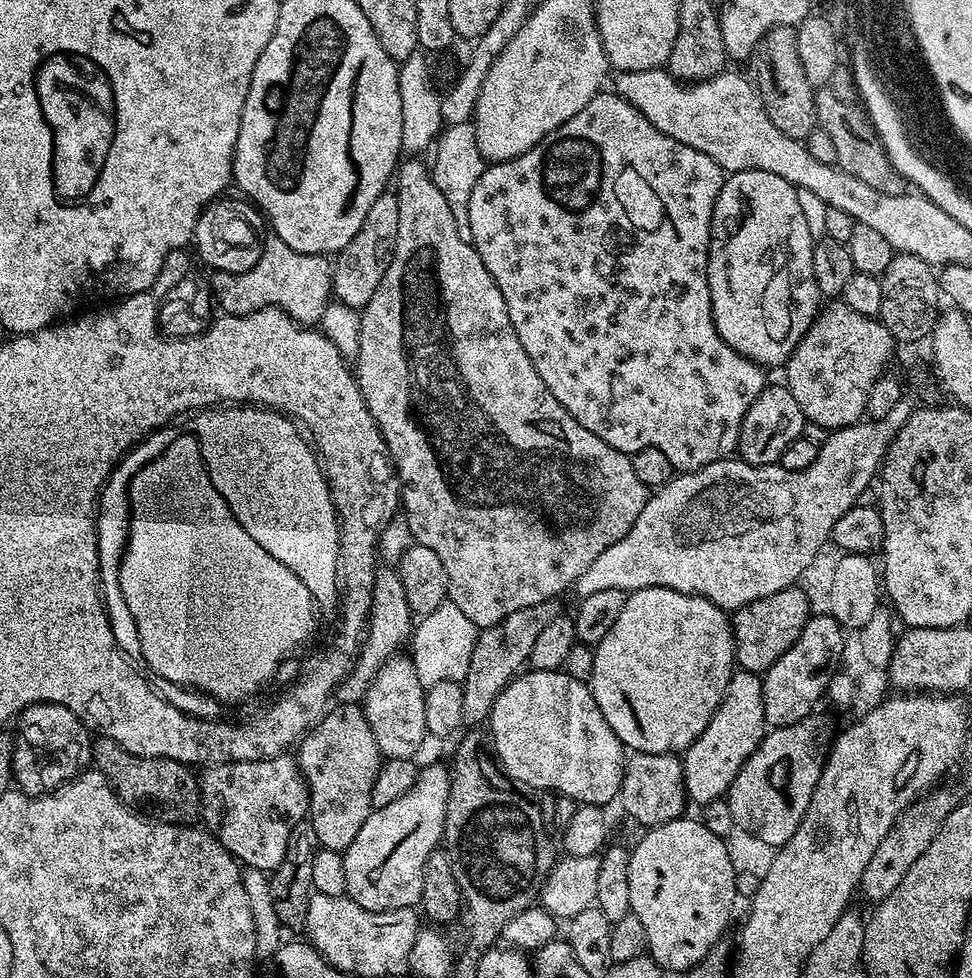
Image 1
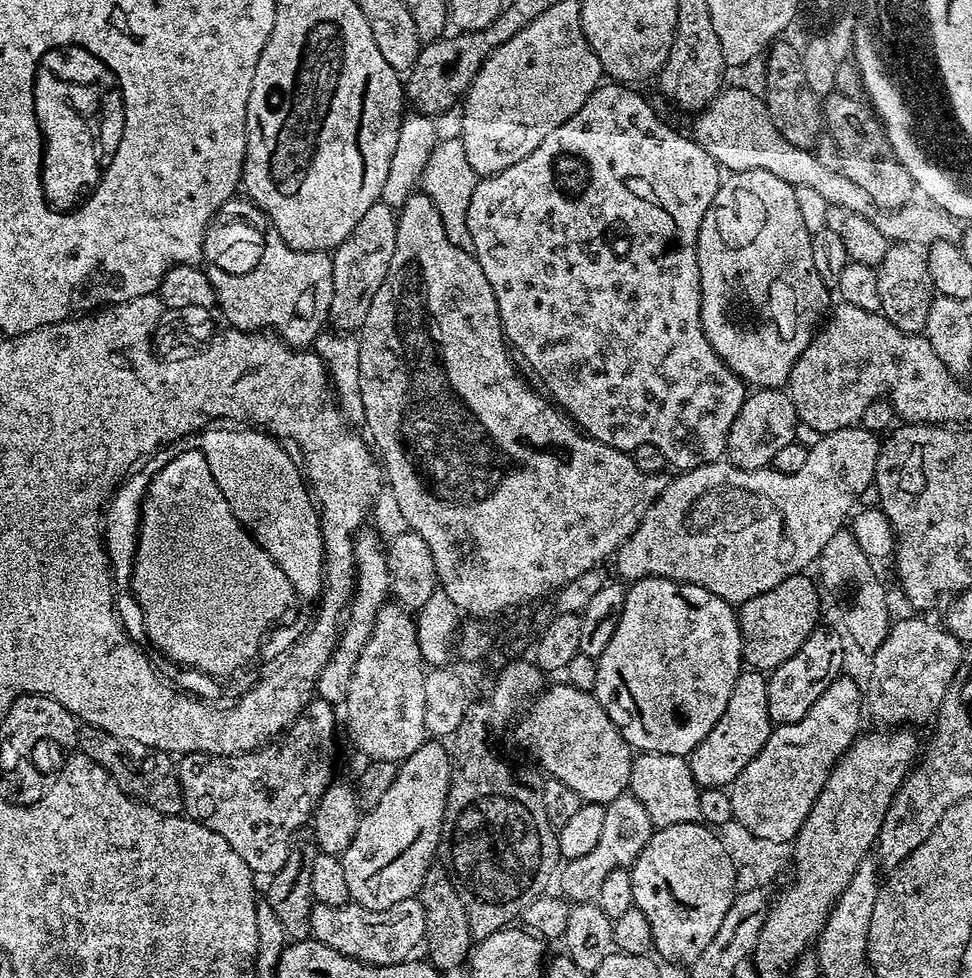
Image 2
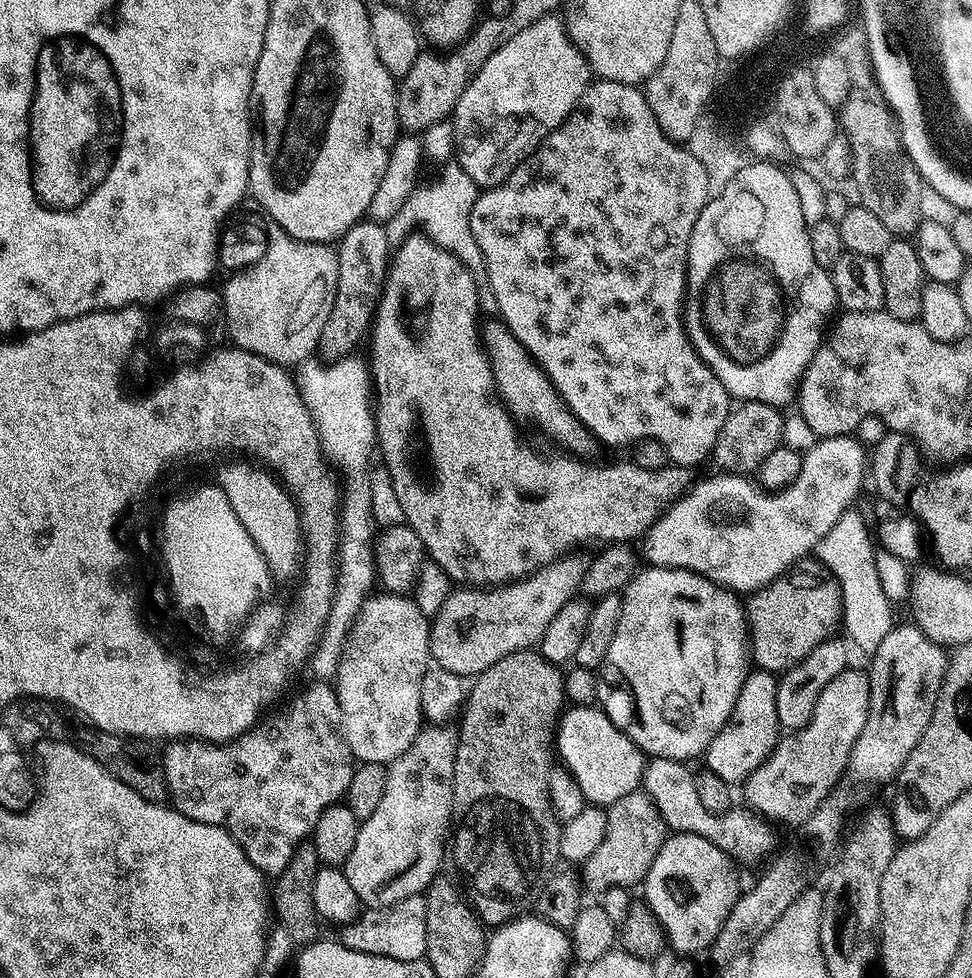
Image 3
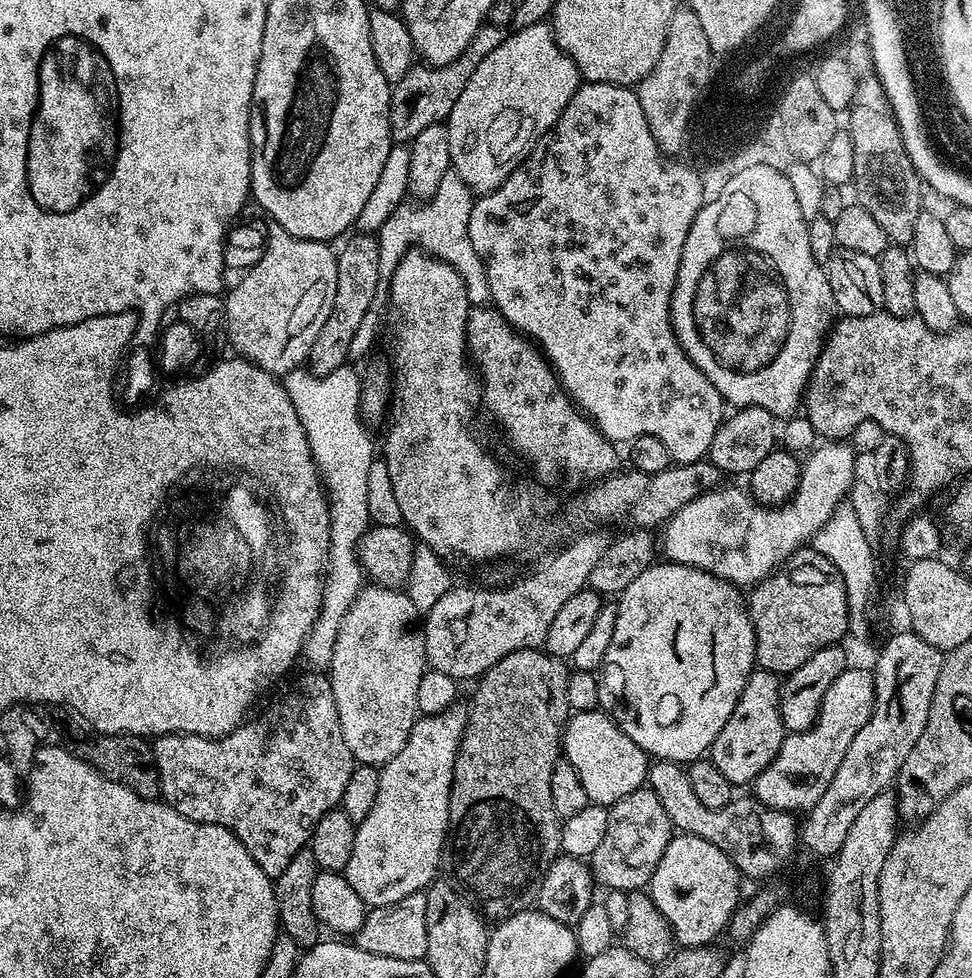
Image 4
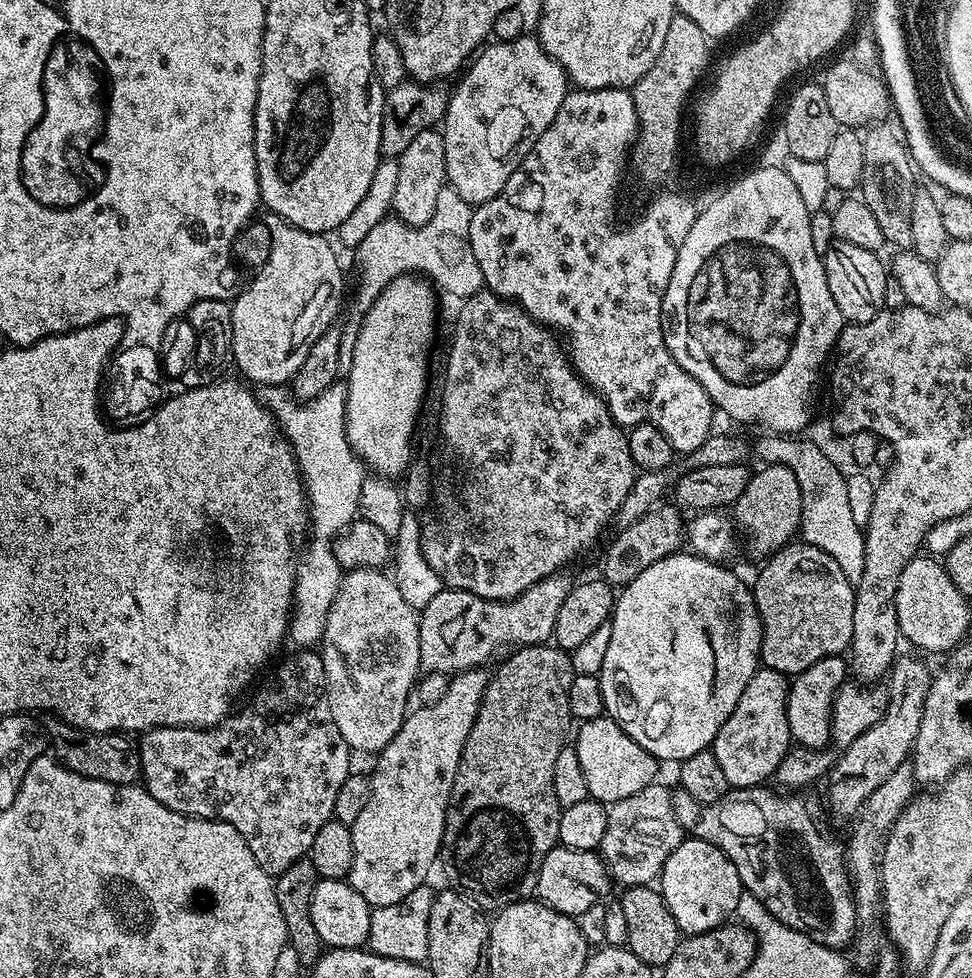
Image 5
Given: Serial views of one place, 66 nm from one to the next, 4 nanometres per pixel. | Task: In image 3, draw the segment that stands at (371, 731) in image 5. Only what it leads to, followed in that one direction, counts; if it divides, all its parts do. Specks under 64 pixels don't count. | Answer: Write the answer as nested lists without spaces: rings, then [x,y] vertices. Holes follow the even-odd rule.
[[[381,591],[379,593],[380,596],[376,595],[377,594],[369,595],[368,600],[362,606],[362,610],[354,622],[352,633],[348,636],[348,644],[344,647],[344,654],[334,681],[334,687],[336,690],[336,697],[340,703],[340,709],[342,710],[342,731],[344,733],[344,741],[350,746],[353,757],[360,762],[378,763],[387,766],[391,764],[392,761],[398,759],[406,750],[410,750],[414,738],[420,733],[422,727],[421,689],[423,675],[426,674],[430,665],[430,620],[429,617],[424,616],[422,610],[416,605],[415,599],[409,598],[408,596],[398,596],[386,591]]]

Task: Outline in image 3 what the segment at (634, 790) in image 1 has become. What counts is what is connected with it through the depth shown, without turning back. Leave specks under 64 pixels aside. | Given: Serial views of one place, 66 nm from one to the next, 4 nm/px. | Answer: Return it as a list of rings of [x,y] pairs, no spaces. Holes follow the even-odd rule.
[[[661,756],[651,757],[644,765],[642,791],[654,802],[658,814],[662,814],[665,829],[673,833],[698,834],[714,842],[714,846],[718,846],[733,858],[741,856],[744,860],[758,859],[760,848],[768,844],[769,825],[761,817],[749,814],[740,806],[732,807],[729,812],[724,812],[721,816],[706,810],[706,806],[702,806],[698,798],[698,786],[693,769],[688,768],[691,767],[683,760],[671,760]]]

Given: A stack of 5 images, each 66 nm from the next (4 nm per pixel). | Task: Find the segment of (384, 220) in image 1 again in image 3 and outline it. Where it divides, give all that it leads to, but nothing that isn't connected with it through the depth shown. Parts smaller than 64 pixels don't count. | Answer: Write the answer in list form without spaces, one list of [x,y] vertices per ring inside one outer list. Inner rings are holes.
[[[371,218],[361,220],[345,236],[340,237],[336,257],[338,282],[334,306],[330,306],[330,318],[326,318],[326,326],[322,326],[318,345],[319,355],[324,355],[321,357],[328,360],[340,360],[343,356],[355,353],[360,339],[369,335],[376,305],[380,303],[384,289],[384,279],[388,276],[390,241],[387,227]]]

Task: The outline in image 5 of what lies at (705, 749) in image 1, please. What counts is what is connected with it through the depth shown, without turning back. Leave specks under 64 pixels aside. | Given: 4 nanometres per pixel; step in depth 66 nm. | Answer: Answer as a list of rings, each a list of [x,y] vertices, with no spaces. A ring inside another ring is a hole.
[[[763,666],[757,668],[746,690],[742,690],[742,698],[738,698],[734,714],[730,714],[722,730],[718,730],[716,741],[710,750],[718,758],[732,788],[754,788],[763,785],[768,780],[771,781],[778,766],[785,763],[787,756],[784,755],[788,752],[788,744],[793,743],[790,722],[786,722],[789,683],[789,677],[778,670]]]

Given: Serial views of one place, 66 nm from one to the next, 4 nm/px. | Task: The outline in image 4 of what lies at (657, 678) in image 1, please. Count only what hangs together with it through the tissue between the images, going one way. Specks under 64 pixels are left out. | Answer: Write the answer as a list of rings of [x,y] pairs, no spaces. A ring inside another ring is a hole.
[[[654,562],[646,570],[642,570],[642,574],[638,574],[638,578],[634,578],[634,582],[630,582],[630,586],[626,586],[624,592],[618,596],[616,604],[618,622],[614,622],[614,638],[610,638],[610,650],[606,650],[602,675],[599,677],[600,708],[607,712],[616,721],[618,727],[643,752],[647,752],[649,757],[655,758],[657,761],[672,760],[675,764],[684,766],[691,761],[701,759],[711,749],[722,726],[726,726],[726,718],[730,718],[730,714],[734,714],[734,706],[738,706],[742,686],[746,686],[749,674],[757,667],[756,631],[752,628],[752,620],[748,616],[745,593],[737,585],[685,564],[660,563]]]

